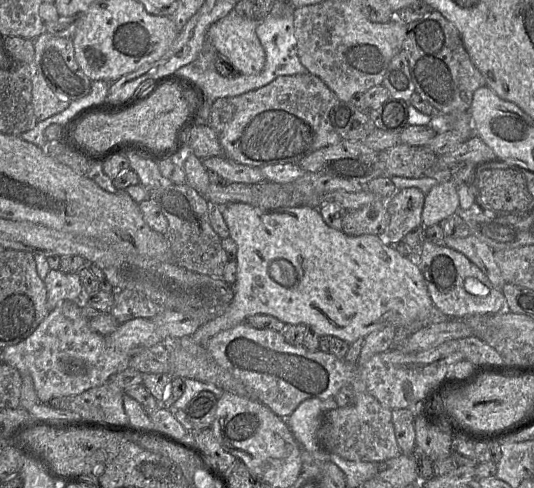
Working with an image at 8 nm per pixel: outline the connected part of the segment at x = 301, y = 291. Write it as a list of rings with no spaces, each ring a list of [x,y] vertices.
[[[231,202],[222,207],[222,215],[228,226],[230,237],[237,244],[237,279],[234,284],[234,298],[230,305],[223,311],[217,314],[213,319],[201,325],[192,335],[191,339],[197,344],[204,345],[206,342],[221,331],[230,329],[254,314],[268,314],[272,315],[285,324],[305,324],[312,327],[319,336],[332,335],[353,343],[360,337],[366,337],[369,333],[381,330],[388,325],[395,327],[407,326],[414,321],[421,321],[424,326],[432,323],[438,323],[446,319],[434,305],[425,281],[425,278],[413,257],[406,257],[401,255],[398,251],[393,249],[386,240],[386,236],[377,236],[372,234],[364,234],[359,236],[350,236],[345,234],[342,230],[330,227],[321,216],[320,211],[316,207],[308,205],[300,205],[293,207],[282,207],[278,209],[261,209],[248,203]]]

